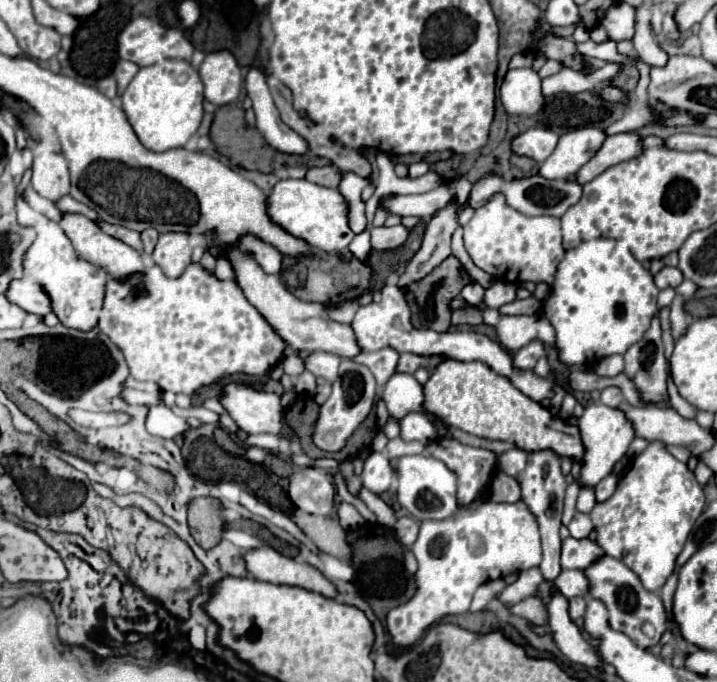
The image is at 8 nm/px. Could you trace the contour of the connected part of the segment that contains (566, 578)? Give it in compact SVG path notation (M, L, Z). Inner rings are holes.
M570 569L570 571L562 571L560 577L556 579L556 587L558 591L572 599L572 597L588 597L590 595L590 581L586 577L586 573L582 569Z

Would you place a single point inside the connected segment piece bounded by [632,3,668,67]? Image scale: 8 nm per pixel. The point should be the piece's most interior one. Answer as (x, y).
(646, 46)

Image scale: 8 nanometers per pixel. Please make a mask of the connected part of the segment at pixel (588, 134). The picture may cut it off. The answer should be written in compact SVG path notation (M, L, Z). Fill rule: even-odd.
M598 127L568 131L560 137L554 153L542 163L540 175L546 179L568 179L578 173L602 147L606 133Z

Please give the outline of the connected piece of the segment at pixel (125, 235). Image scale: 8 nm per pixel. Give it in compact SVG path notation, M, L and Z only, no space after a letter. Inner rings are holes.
M100 223L102 231L120 239L122 243L134 247L138 253L144 253L144 247L142 247L142 239L140 239L140 233L138 231L132 231L132 229L124 229L120 225L108 225L108 223Z

